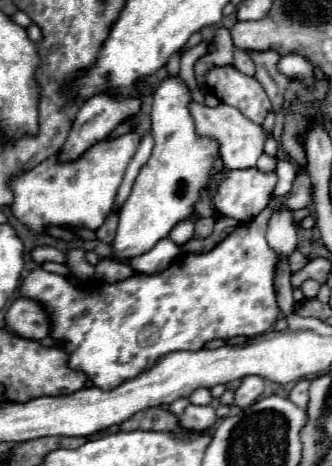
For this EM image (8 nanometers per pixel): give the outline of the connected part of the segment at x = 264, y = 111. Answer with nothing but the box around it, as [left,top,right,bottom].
[206,65,270,121]

